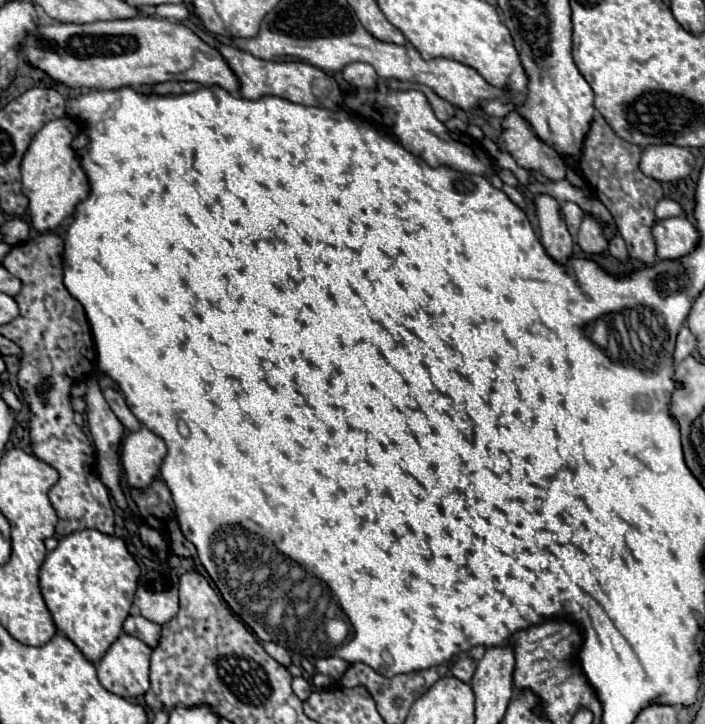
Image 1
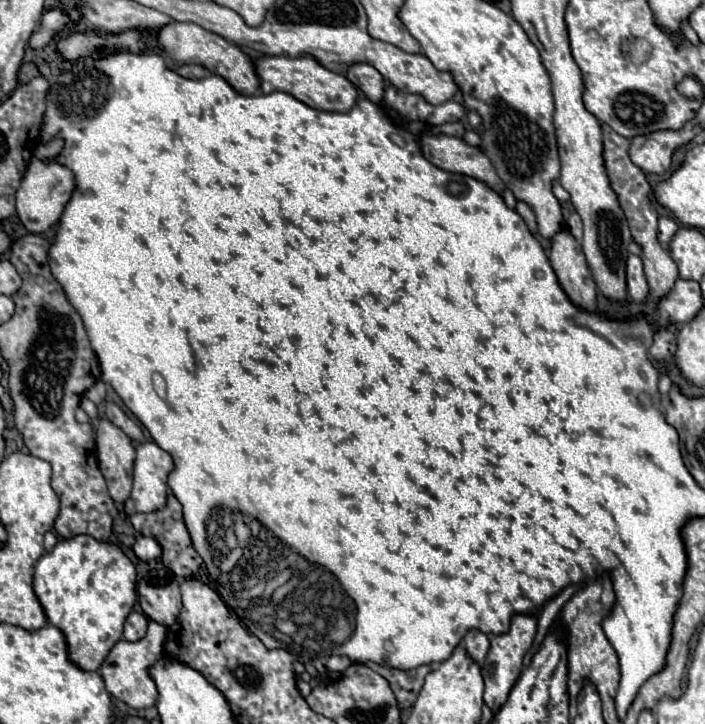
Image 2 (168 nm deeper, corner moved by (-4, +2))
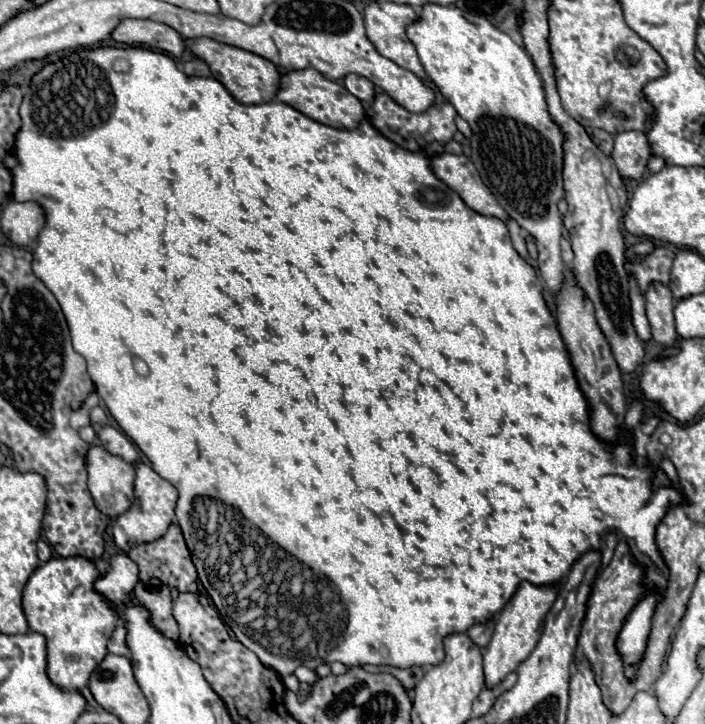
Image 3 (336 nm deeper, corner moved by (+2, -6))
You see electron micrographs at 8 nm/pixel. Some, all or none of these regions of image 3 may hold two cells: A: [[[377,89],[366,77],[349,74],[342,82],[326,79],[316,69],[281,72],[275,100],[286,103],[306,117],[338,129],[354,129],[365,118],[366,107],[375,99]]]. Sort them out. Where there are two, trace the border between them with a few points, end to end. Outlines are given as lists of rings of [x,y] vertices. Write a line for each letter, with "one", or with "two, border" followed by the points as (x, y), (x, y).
A: two, border (342, 82), (343, 86), (365, 105)

